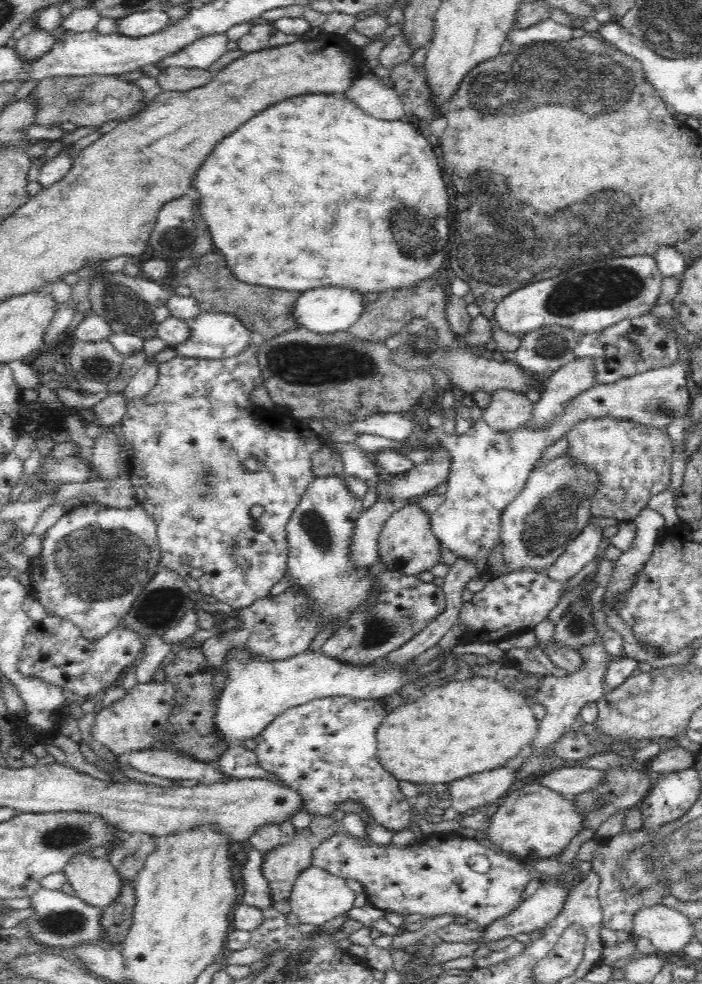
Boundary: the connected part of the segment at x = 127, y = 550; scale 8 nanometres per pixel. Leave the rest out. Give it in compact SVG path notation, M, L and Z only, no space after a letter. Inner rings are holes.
M92 503L90 505L83 504L78 508L67 511L60 519L51 526L43 535L42 548L40 557L36 558L29 567L31 573L31 596L37 598L50 615L60 616L79 626L81 635L88 640L98 640L116 626L121 624L123 616L132 608L133 602L136 597L145 589L145 586L158 574L163 567L160 565L160 548L159 540L157 537L157 524L156 521L146 512L146 509L140 505L130 508L112 508L100 505L99 503Z

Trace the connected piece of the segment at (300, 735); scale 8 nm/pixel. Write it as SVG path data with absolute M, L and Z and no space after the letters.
M348 696L318 698L301 706L294 706L277 716L272 724L255 738L258 764L264 770L278 775L284 784L300 794L303 806L311 815L332 816L336 804L347 800L362 802L369 810L377 824L388 830L408 830L412 817L410 800L398 787L398 779L392 776L380 764L377 755L377 730L386 718L382 700L360 700Z

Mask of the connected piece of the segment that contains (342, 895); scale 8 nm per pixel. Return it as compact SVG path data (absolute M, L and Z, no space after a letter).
M314 865L304 869L294 883L290 896L291 912L294 913L301 924L320 927L332 918L346 914L354 907L357 895L348 887L345 878L330 874L328 871Z

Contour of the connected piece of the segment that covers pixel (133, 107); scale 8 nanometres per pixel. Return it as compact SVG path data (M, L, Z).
M87 75L86 77L49 77L38 82L38 86L29 94L38 105L33 124L40 126L59 126L62 122L72 122L76 126L99 126L109 120L126 120L144 108L143 93L136 84L124 82L118 76Z

